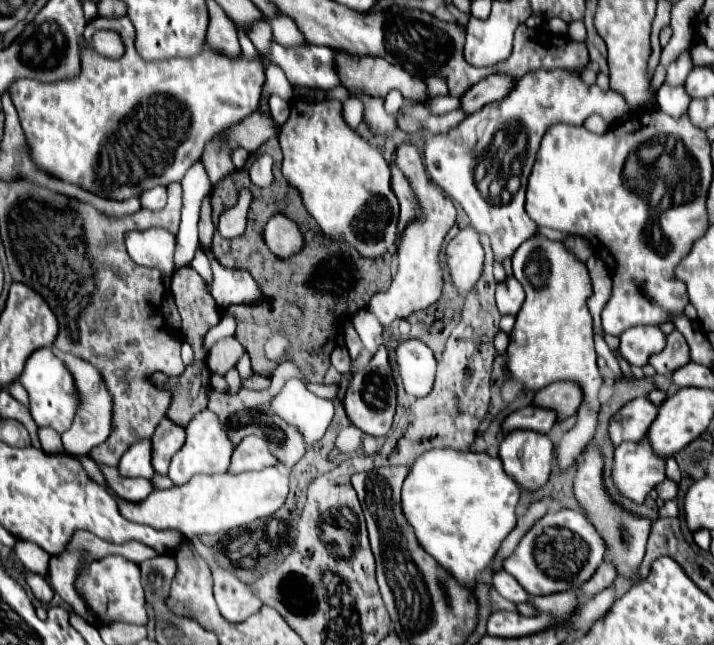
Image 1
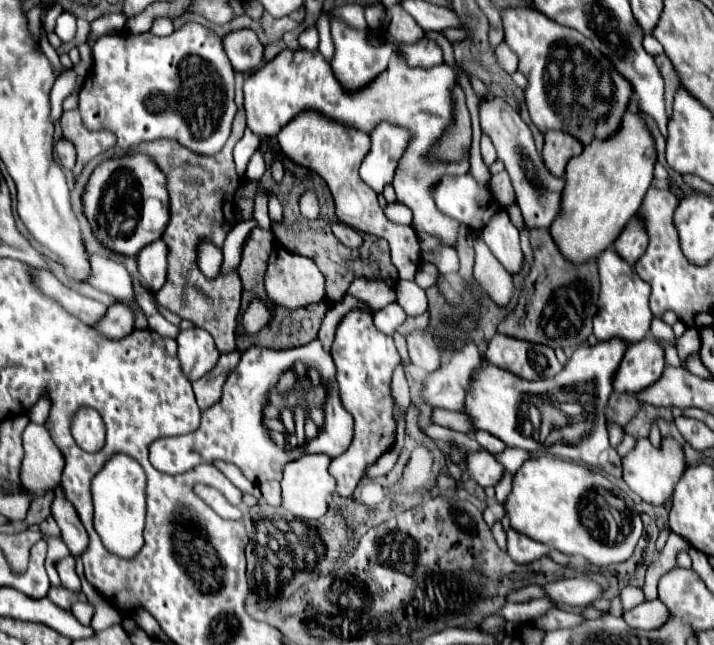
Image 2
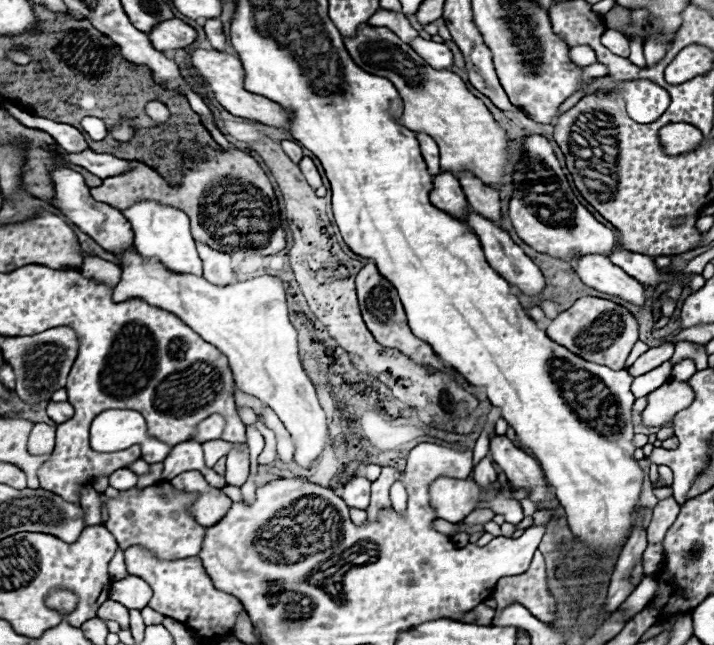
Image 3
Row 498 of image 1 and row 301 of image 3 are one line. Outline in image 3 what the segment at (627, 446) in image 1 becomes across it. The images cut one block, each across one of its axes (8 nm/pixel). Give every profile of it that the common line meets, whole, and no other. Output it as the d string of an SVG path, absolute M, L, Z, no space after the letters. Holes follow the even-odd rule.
M602 254L578 256L570 260L570 264L586 286L596 288L604 294L620 296L638 306L644 304L646 298L644 298L642 284L632 276L628 276L626 272L622 272L618 266L614 266L608 260L608 256L602 256Z

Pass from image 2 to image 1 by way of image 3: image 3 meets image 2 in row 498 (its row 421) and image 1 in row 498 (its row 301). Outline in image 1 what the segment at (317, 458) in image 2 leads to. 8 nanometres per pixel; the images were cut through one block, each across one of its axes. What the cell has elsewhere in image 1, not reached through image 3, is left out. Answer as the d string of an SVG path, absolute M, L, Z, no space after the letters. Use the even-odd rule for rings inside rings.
M278 466L264 468L260 472L244 474L216 474L216 476L194 476L182 486L172 486L168 490L154 490L148 500L132 504L130 500L120 500L116 496L120 514L136 524L146 524L156 530L178 530L186 538L200 534L226 532L230 528L248 524L256 518L270 516L276 512L288 496L288 476Z

